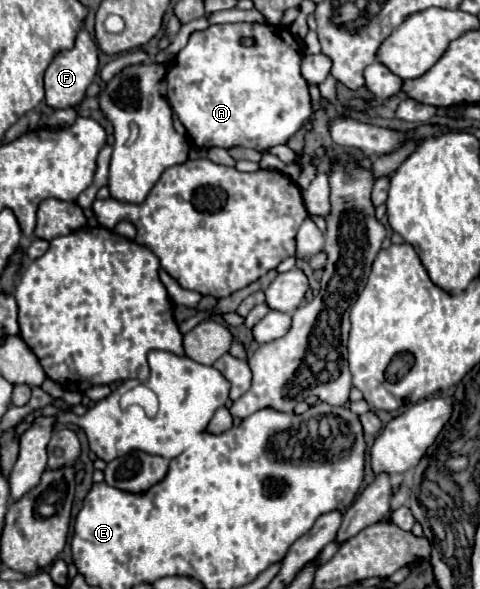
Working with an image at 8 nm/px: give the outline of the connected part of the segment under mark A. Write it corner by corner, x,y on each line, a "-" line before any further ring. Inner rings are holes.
224,23
210,25
204,31
194,31
188,45
174,57
172,67
168,69
168,101
178,115
180,123
186,127
188,137
200,149
210,147
250,147
260,153
266,153
274,145
288,143
288,139
310,119
310,95
308,83
300,79
300,61
302,47
298,39
284,25
260,25
260,41
254,45
242,45
240,39
254,37
254,23

